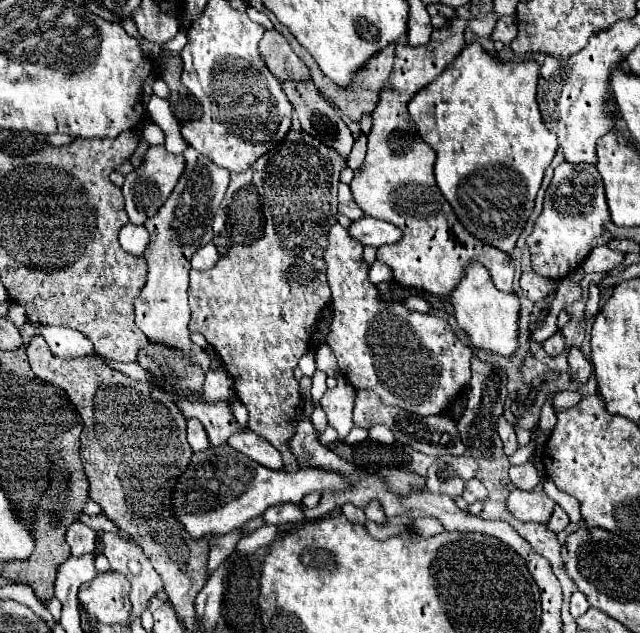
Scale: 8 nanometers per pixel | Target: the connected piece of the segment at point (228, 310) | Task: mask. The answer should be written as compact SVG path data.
M288 131L288 135L274 147L274 149L270 149L270 153L264 153L254 165L252 165L252 171L254 171L254 177L252 177L252 183L254 183L254 187L256 187L256 193L258 193L258 197L260 197L260 221L256 221L256 219L252 219L252 211L242 211L242 225L244 225L244 229L246 231L242 231L242 233L248 233L248 241L244 241L244 243L232 243L232 247L230 247L230 251L228 251L228 255L226 257L222 257L218 263L216 263L216 267L212 267L212 269L208 269L208 271L190 271L190 289L188 289L188 299L190 299L190 309L192 309L192 319L190 319L190 329L192 331L198 331L198 333L202 333L204 337L206 337L206 341L218 351L218 355L222 357L222 361L224 361L224 367L226 367L226 371L228 371L228 375L234 379L234 391L236 391L236 395L238 395L238 399L242 401L242 405L248 409L248 429L250 431L254 431L254 433L258 433L260 437L264 437L266 441L270 441L280 453L282 453L282 461L284 461L284 471L298 471L300 469L300 463L298 463L298 457L294 457L294 453L290 451L290 447L288 447L288 443L290 443L290 437L294 437L294 433L296 433L296 427L298 427L298 419L296 419L296 409L298 409L298 405L300 405L300 393L298 393L298 381L294 379L294 375L292 375L292 369L298 365L298 359L308 351L308 343L310 343L310 335L312 335L312 325L316 323L316 319L318 319L318 313L330 303L330 287L328 287L328 281L326 281L326 263L322 261L322 249L326 247L326 233L330 233L330 225L334 225L334 221L338 221L338 199L336 199L336 193L338 193L338 183L340 183L340 171L344 169L344 161L342 161L342 157L338 157L338 153L336 151L332 151L332 149L328 149L324 143L320 143L318 139L314 139L314 137L310 137L308 133L304 133L304 131Z

